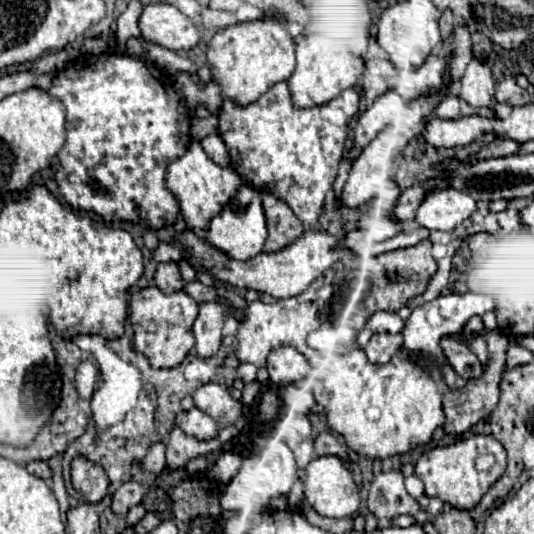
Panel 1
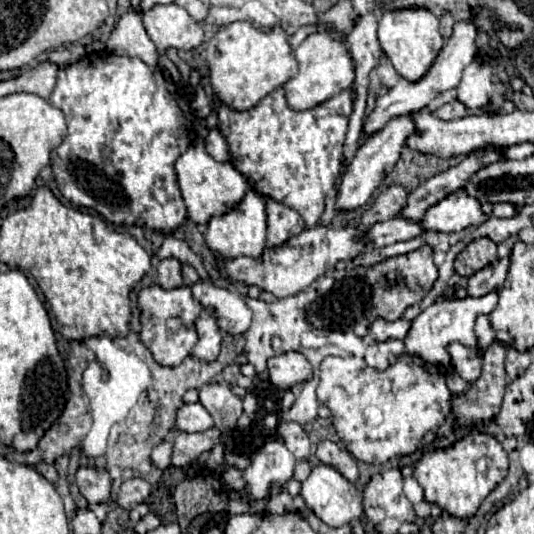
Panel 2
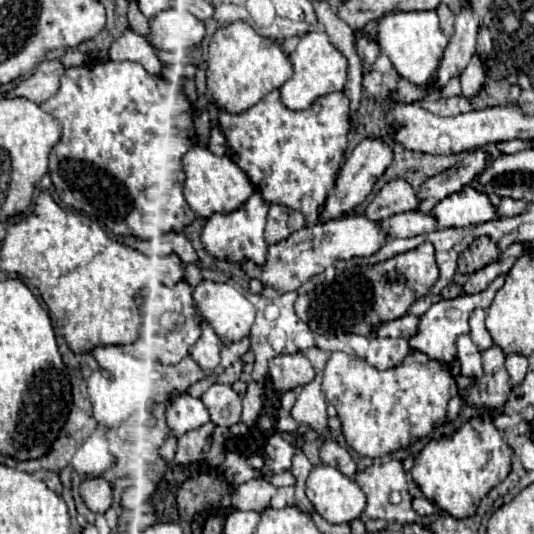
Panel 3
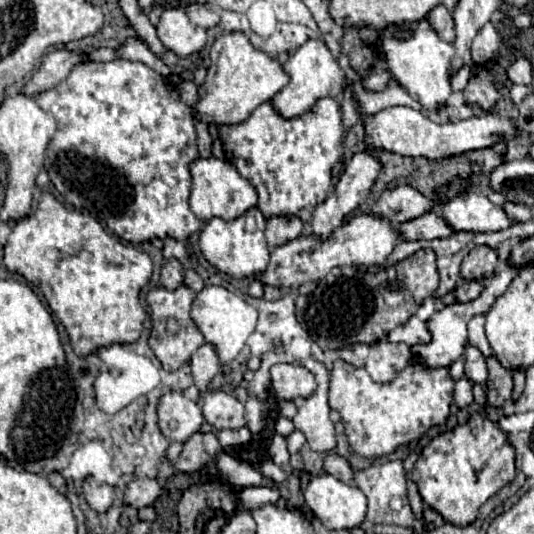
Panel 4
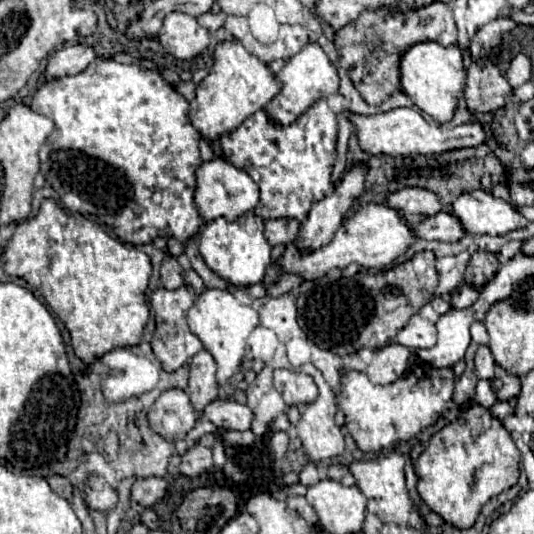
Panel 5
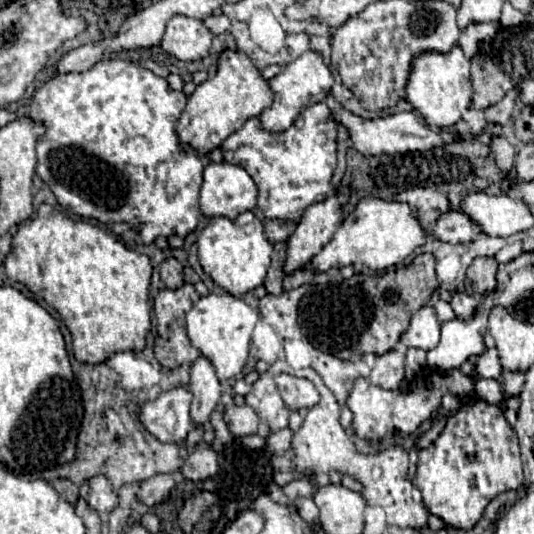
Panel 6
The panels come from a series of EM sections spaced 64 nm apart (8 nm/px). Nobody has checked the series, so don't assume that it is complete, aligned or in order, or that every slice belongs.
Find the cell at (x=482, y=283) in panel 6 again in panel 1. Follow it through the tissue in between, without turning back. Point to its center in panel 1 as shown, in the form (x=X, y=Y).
(x=479, y=249)

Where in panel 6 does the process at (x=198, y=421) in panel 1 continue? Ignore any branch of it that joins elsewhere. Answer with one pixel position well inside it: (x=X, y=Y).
(x=168, y=419)

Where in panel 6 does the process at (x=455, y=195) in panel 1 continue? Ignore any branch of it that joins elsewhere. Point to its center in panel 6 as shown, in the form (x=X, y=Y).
(x=501, y=217)

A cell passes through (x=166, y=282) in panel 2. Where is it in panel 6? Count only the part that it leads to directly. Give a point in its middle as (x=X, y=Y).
(x=172, y=272)

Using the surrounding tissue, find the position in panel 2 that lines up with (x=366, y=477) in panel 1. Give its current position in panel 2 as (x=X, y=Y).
(x=365, y=480)

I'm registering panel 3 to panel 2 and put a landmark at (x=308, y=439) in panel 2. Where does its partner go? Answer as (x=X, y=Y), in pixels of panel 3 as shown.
(x=308, y=435)

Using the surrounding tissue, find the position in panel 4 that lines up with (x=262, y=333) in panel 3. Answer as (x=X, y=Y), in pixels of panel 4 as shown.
(x=262, y=337)

